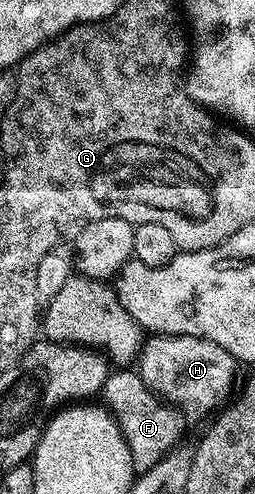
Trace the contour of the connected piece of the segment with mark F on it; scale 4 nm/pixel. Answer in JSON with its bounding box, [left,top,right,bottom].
[101,367,184,471]

